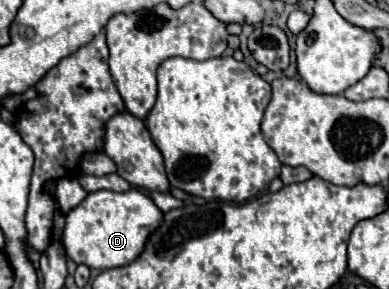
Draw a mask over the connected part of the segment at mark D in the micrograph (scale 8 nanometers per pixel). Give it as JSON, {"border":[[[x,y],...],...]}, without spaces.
{"border":[[[98,190],[88,194],[76,208],[66,214],[62,244],[66,256],[76,264],[84,264],[92,270],[118,268],[138,258],[138,252],[142,252],[142,244],[146,244],[148,234],[158,228],[158,220],[162,220],[162,212],[152,202],[152,198],[140,190]]]}

